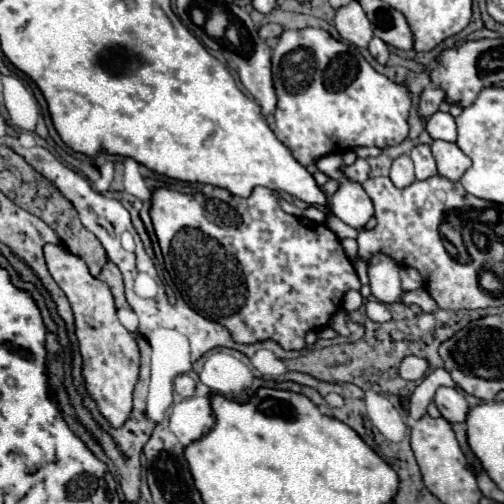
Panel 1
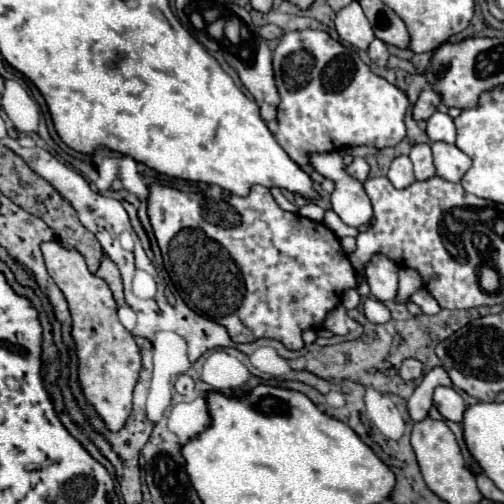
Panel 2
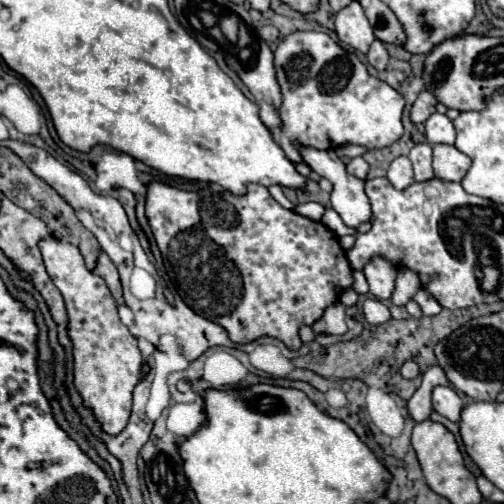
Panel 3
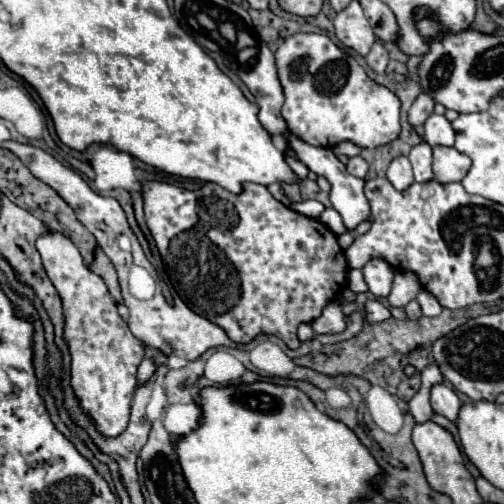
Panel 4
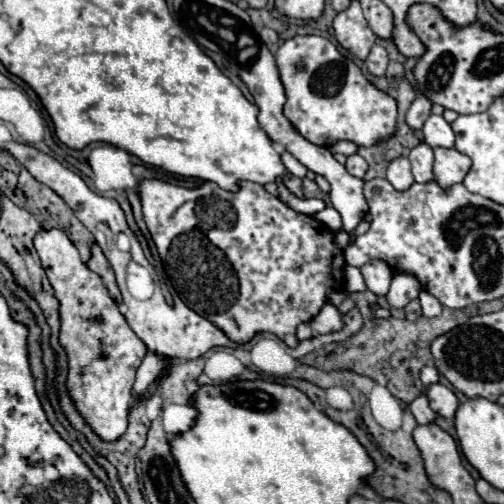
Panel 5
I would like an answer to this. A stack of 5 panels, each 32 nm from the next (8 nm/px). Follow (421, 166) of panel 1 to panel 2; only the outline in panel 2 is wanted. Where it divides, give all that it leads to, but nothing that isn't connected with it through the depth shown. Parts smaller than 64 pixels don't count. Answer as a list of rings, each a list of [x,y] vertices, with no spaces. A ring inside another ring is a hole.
[[[416,144],[412,148],[412,152],[410,152],[410,160],[414,164],[416,180],[428,180],[428,178],[432,178],[436,174],[430,144]]]

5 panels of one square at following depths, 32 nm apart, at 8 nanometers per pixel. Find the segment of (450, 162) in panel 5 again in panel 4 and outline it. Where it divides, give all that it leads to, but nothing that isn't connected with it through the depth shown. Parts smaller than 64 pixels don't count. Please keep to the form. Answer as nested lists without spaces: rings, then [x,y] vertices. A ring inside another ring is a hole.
[[[436,146],[434,148],[434,178],[442,184],[448,182],[460,182],[468,168],[470,168],[472,160],[458,152],[456,148],[450,146]]]

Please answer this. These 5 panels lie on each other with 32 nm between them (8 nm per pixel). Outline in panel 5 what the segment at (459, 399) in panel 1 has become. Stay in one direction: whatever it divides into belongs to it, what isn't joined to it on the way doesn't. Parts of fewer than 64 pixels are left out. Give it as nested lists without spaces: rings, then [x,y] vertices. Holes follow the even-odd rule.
[[[432,384],[428,388],[428,400],[430,400],[430,408],[438,414],[438,416],[444,416],[448,420],[454,420],[454,414],[456,414],[456,408],[460,406],[456,394],[444,386],[444,384]]]

